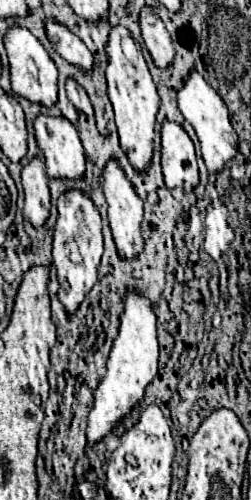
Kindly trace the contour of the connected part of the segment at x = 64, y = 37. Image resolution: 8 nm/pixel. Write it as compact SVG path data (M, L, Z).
M46 22L46 34L52 42L54 50L72 66L80 68L82 72L92 70L92 52L86 48L86 44L72 34L66 26L56 22Z

